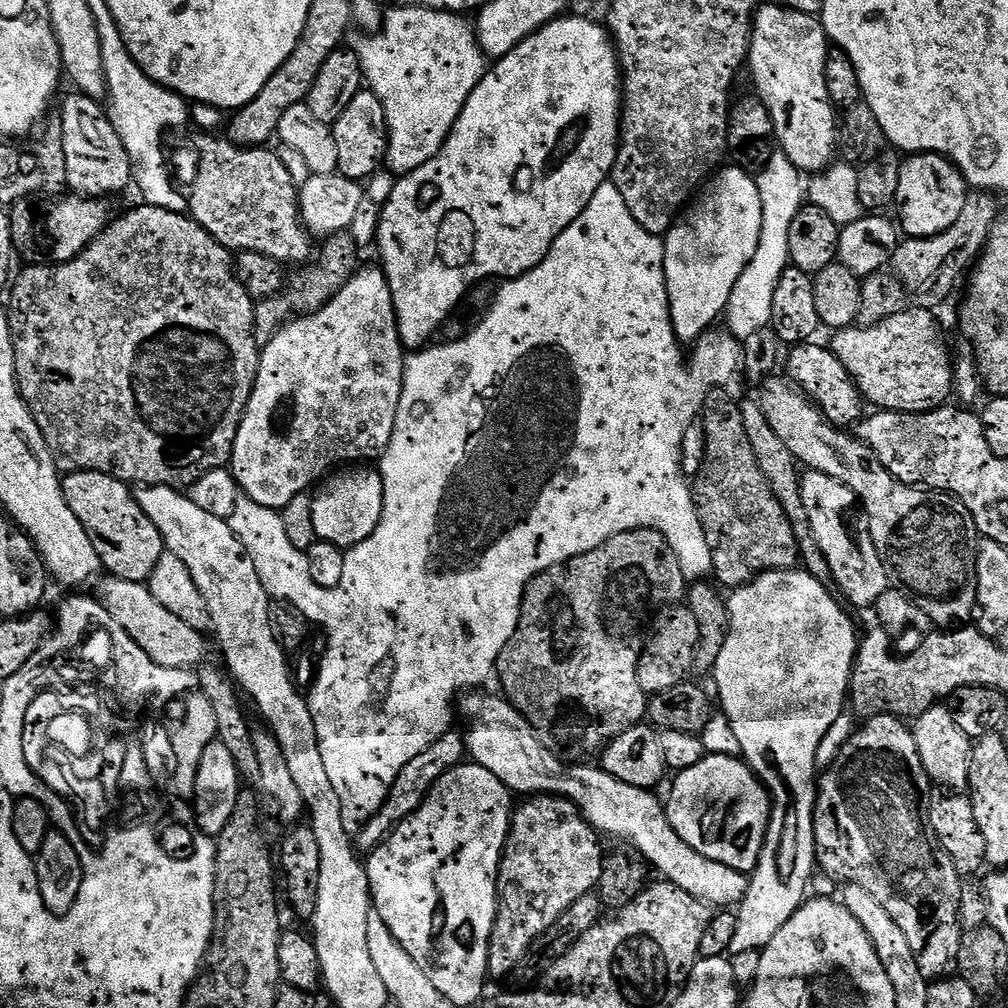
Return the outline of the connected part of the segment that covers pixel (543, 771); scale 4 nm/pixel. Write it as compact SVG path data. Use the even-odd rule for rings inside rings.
M472 690L467 694L461 695L458 700L458 708L465 712L472 719L472 729L466 732L466 752L475 763L480 764L494 778L498 778L505 784L509 792L519 794L521 797L531 798L533 796L559 796L562 800L569 800L576 805L581 816L596 829L597 833L603 834L608 838L615 838L620 842L627 842L644 855L653 869L661 872L663 879L667 883L678 886L686 890L694 898L703 900L709 906L736 906L743 900L748 889L749 877L738 870L730 870L730 866L722 866L720 862L710 862L698 850L686 846L682 838L670 826L665 805L649 789L639 788L638 786L626 786L626 782L618 782L603 767L584 768L588 766L573 766L571 763L560 760L536 737L536 731L526 722L526 718L514 705L509 704L503 695L483 696L483 691Z

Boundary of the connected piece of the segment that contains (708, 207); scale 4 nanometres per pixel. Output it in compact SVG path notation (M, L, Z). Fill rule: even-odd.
M735 166L721 167L699 189L698 195L681 211L676 223L663 237L668 305L677 340L699 340L703 332L709 331L715 325L712 323L719 316L721 319L727 313L730 294L734 294L734 285L738 278L742 278L742 270L750 266L750 258L754 258L754 250L758 250L758 238L761 234L762 194L758 194L756 176Z

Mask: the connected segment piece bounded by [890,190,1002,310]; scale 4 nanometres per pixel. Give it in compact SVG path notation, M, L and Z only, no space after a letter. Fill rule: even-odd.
M973 191L966 198L966 206L962 206L962 214L958 214L958 222L954 222L950 230L942 230L942 234L930 238L901 239L892 255L890 268L902 282L909 301L915 307L936 310L939 304L951 298L960 280L959 274L952 271L963 264L971 265L979 257L988 242L992 227L1000 217L1002 205L996 200L999 199L993 193Z

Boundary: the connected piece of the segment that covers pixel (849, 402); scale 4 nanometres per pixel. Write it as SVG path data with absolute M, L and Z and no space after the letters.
M809 342L807 344L795 345L795 347L789 351L792 352L789 356L787 353L787 379L795 384L796 387L799 388L817 408L819 408L821 414L824 415L830 423L836 425L836 427L841 430L851 429L853 426L859 424L866 415L866 401L864 395L860 393L855 382L850 378L846 368L842 366L842 362L838 362L838 358L832 353L831 347L824 345L823 348L822 345L816 343L817 342Z

